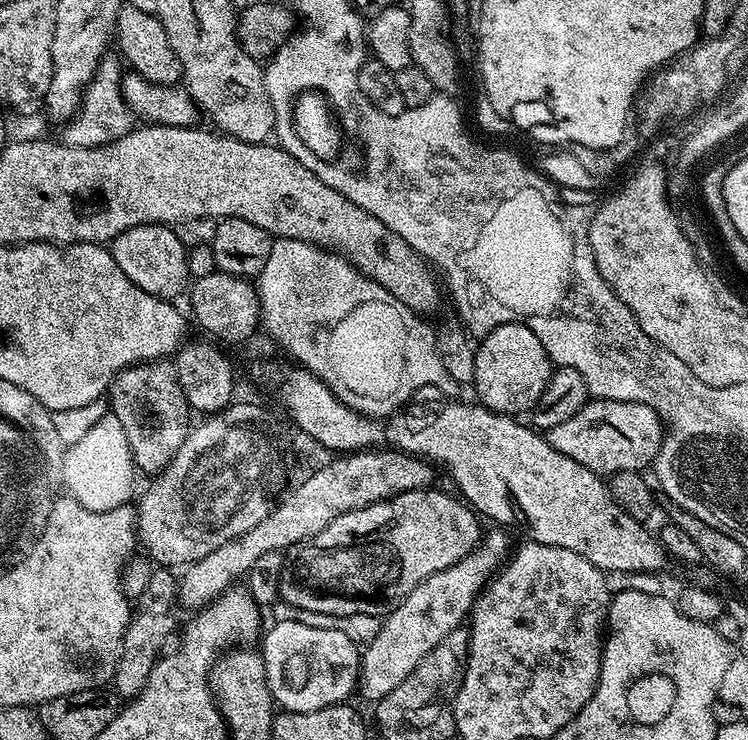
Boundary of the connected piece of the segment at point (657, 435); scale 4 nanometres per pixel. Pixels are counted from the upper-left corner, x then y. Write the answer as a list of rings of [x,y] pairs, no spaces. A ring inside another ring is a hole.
[[[595,398],[589,399],[574,418],[566,418],[566,422],[558,422],[558,426],[546,432],[550,446],[554,446],[558,454],[574,458],[574,462],[586,466],[586,470],[601,478],[613,476],[616,472],[643,473],[644,467],[655,461],[664,434],[664,421],[650,406]]]

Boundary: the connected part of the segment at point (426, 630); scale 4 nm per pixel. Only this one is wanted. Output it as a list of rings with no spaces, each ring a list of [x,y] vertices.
[[[485,531],[480,543],[457,564],[430,574],[426,582],[414,586],[402,603],[383,617],[378,634],[374,634],[371,642],[362,648],[359,695],[364,695],[371,702],[386,698],[390,690],[402,686],[402,682],[414,674],[414,666],[418,666],[418,662],[422,662],[422,658],[426,658],[426,654],[434,650],[446,634],[465,623],[480,591],[510,556],[508,536],[504,533],[507,531],[492,531],[496,532]]]

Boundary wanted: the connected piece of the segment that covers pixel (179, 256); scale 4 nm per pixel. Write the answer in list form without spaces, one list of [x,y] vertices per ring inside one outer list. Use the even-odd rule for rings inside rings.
[[[143,224],[134,226],[110,241],[110,251],[114,262],[122,269],[122,274],[134,282],[146,294],[154,294],[162,300],[172,300],[190,284],[188,273],[189,249],[178,242],[175,227],[167,224]]]

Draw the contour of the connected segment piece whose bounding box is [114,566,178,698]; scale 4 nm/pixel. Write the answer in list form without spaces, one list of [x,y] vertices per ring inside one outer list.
[[[160,566],[155,570],[157,572],[149,578],[148,585],[145,586],[144,593],[140,596],[140,601],[135,601],[132,620],[126,626],[120,661],[114,677],[114,691],[120,698],[134,697],[144,689],[150,670],[165,651],[166,645],[164,643],[172,635],[173,639],[178,632],[178,624],[176,628],[176,612],[178,613],[177,573],[168,566]]]

